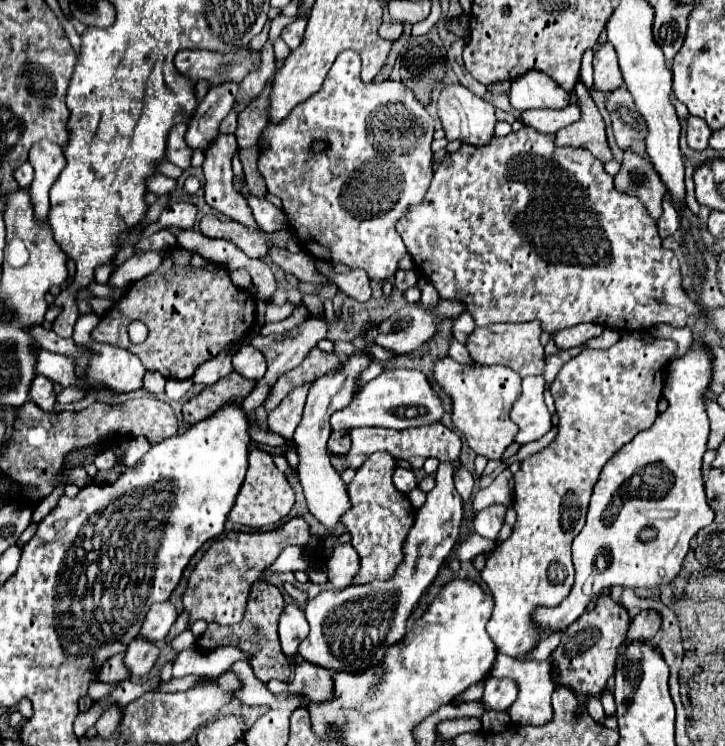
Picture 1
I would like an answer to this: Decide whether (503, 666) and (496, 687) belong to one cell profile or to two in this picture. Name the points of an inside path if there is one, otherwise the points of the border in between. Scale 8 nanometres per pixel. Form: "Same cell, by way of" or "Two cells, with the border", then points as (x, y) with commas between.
Two cells, with the border (489, 676), (494, 676), (497, 678), (510, 678), (517, 685), (517, 699), (513, 702), (513, 704), (511, 704), (511, 707), (508, 709), (508, 711)

